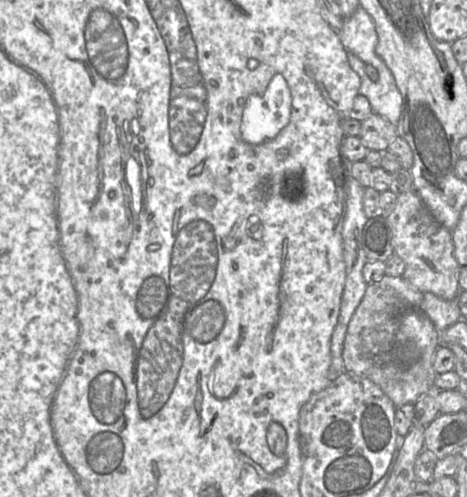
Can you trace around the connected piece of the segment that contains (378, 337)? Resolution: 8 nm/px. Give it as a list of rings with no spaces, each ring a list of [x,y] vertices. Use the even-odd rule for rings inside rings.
[[[385,275],[369,284],[355,310],[346,331],[342,357],[345,373],[365,377],[378,385],[395,407],[414,404],[425,394],[434,391],[437,373],[434,367],[424,368],[424,362],[404,364],[398,360],[398,327],[400,316],[408,310],[420,309],[424,293],[413,287],[403,276]]]

